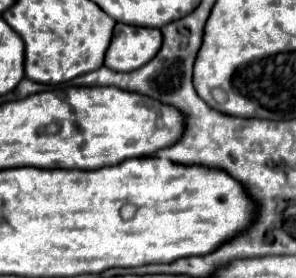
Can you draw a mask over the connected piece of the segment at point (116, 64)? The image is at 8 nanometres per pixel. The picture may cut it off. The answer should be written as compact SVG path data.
M116 23L104 65L114 71L134 71L148 63L162 47L160 29Z

